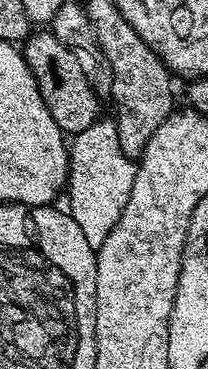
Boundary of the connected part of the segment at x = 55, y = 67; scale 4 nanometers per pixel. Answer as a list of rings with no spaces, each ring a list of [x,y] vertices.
[[[40,28],[28,35],[22,46],[22,53],[38,84],[38,92],[42,92],[42,100],[50,116],[54,116],[58,128],[68,136],[82,132],[82,128],[90,128],[90,124],[94,124],[101,113],[100,102],[88,79],[89,71],[74,51],[68,49],[62,40],[58,40],[51,29]]]

